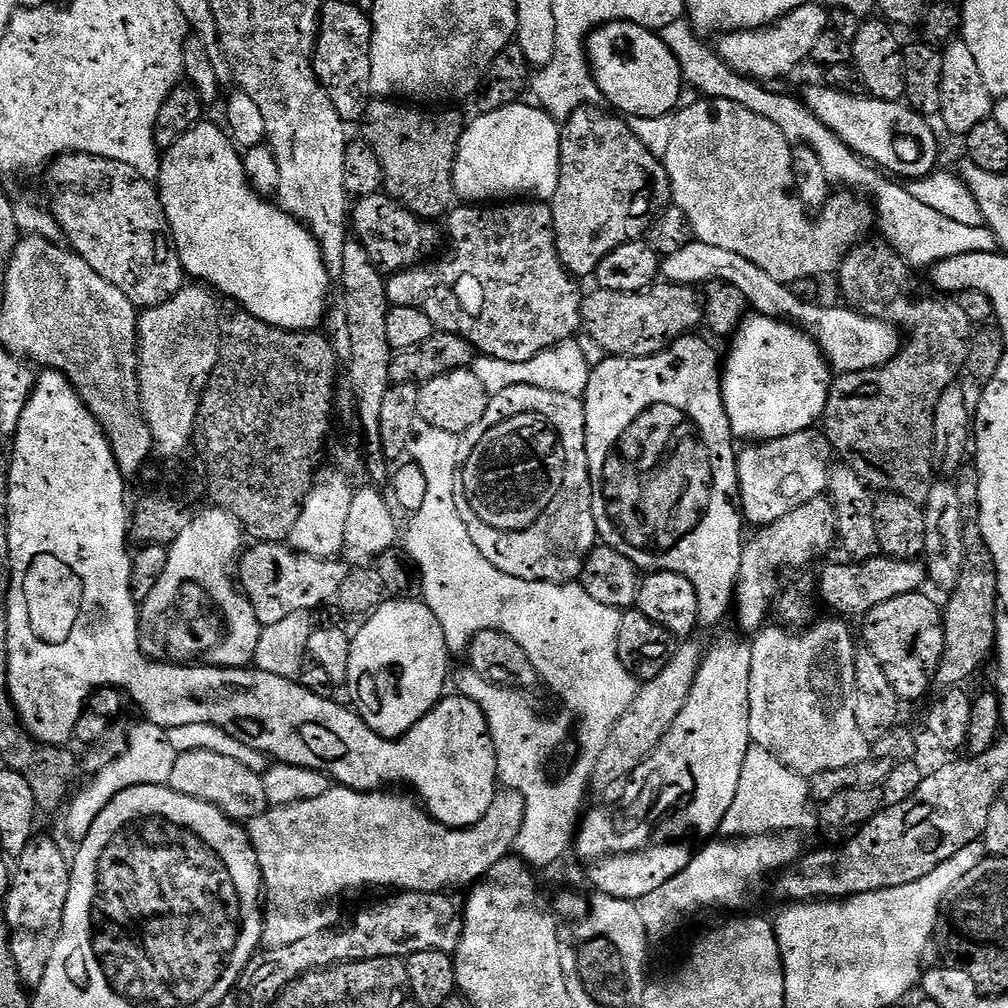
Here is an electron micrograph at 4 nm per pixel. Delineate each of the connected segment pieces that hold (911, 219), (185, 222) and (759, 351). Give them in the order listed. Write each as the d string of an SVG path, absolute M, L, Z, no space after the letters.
M681 18L670 22L670 25L659 31L659 36L674 54L685 83L697 90L699 95L707 99L732 101L744 106L746 110L753 111L754 114L769 119L778 126L790 144L812 148L818 154L831 185L842 185L867 199L872 198L879 232L885 235L885 241L909 264L909 267L918 270L924 267L928 270L946 258L997 251L996 236L984 225L982 210L974 194L955 171L952 173L937 170L930 176L911 181L906 190L898 185L901 183L890 179L877 167L870 165L850 150L801 99L764 90L765 87L757 81L737 76L732 69L725 66L717 51L710 51L700 42L701 37L692 27L690 20Z
M196 124L175 140L162 156L158 191L185 273L193 281L211 286L221 297L237 300L240 303L237 305L248 315L270 326L285 328L288 332L319 329L326 316L324 303L328 300L330 283L328 267L321 258L320 243L300 221L275 203L265 202L252 188L244 172L241 153L227 131L217 124Z
M748 314L741 320L730 343L732 349L729 350L728 360L726 356L726 363L722 368L722 383L726 418L737 441L777 440L790 434L807 432L821 423L828 401L828 390L832 387L834 376L827 360L820 353L819 346L806 332L783 320L771 320L768 316Z

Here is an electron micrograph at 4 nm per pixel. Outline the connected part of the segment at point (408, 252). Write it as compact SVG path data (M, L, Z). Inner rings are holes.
M387 194L355 201L350 212L350 228L355 239L365 248L373 266L383 274L404 272L407 268L425 263L420 248L426 234L430 234L428 223L429 221L421 220L409 208L404 208Z

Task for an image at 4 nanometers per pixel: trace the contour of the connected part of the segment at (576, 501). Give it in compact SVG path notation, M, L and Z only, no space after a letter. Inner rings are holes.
M506 386L506 390L491 396L482 420L459 435L460 451L464 454L472 452L485 432L494 430L494 426L518 414L538 414L546 418L558 434L560 448L564 452L564 473L562 486L558 486L558 494L554 494L554 502L550 502L543 514L521 532L503 532L482 522L482 518L478 518L478 514L474 514L474 510L463 502L458 506L458 514L474 546L478 546L478 554L482 554L490 566L498 566L502 574L551 584L579 581L586 558L598 544L598 527L594 520L598 494L592 488L590 462L586 458L586 410L583 399L570 394L554 394L554 390L541 390L538 386Z

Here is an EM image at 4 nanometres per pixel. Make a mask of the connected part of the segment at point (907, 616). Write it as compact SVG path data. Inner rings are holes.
M923 591L902 594L902 598L890 598L890 602L882 602L882 606L874 606L862 618L864 624L863 647L886 670L886 678L890 686L894 686L894 694L898 694L901 702L920 700L928 692L928 687L933 687L936 671L940 669L940 659L944 653L944 626L942 623L942 608L935 604L930 597L924 596Z

